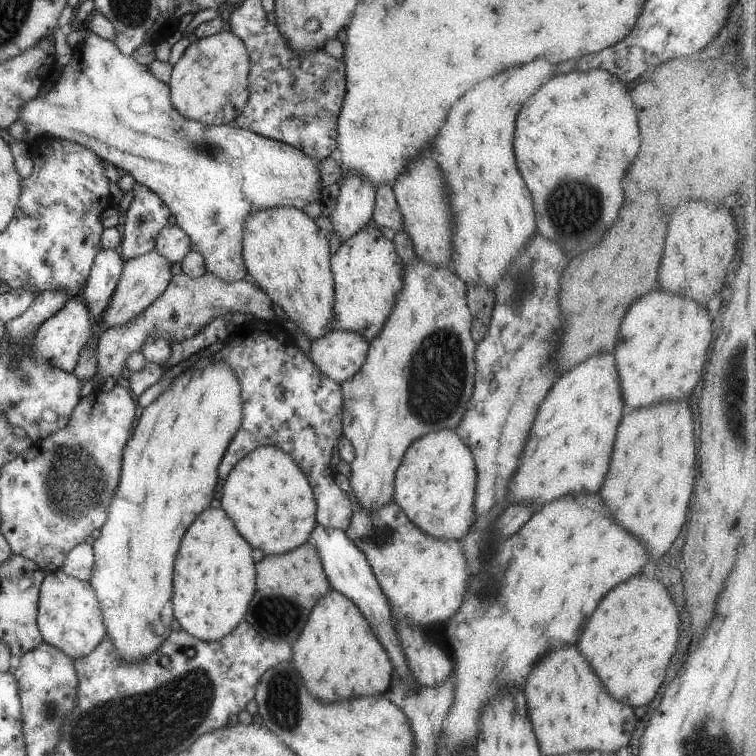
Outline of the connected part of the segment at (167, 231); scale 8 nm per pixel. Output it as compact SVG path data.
M170 223L155 234L154 250L171 265L181 263L190 252L190 238L187 238L181 228Z

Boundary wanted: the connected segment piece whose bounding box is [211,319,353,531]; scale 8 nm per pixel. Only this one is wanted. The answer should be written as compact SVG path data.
M253 319L239 325L211 360L229 366L239 382L241 398L241 421L221 458L217 470L219 478L224 481L233 466L255 448L275 446L289 454L307 478L316 504L316 524L344 531L349 526L353 510L348 494L335 485L329 467L333 446L342 435L340 384L326 378L310 358L289 342L279 322Z

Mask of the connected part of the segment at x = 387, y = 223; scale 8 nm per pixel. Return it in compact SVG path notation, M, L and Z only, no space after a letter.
M381 184L375 190L375 201L372 212L372 220L375 226L391 229L393 232L402 231L401 212L395 201L391 186Z

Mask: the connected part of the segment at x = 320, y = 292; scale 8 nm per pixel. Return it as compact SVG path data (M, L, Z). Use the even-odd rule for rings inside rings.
M293 207L255 210L245 218L243 224L241 258L249 280L258 290L263 290L267 294L270 303L283 310L285 320L293 322L295 328L302 330L310 342L327 334L333 320L334 283L330 270L328 239L305 212Z

